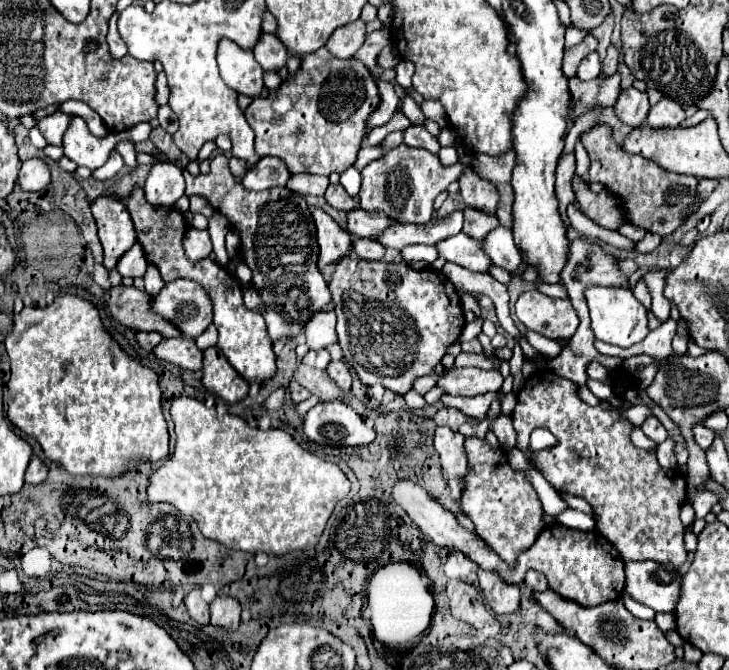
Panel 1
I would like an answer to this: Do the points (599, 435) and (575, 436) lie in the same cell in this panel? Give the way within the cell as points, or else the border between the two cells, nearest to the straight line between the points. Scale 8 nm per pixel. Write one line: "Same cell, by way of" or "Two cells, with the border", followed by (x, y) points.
Same cell, by way of (587, 435)

